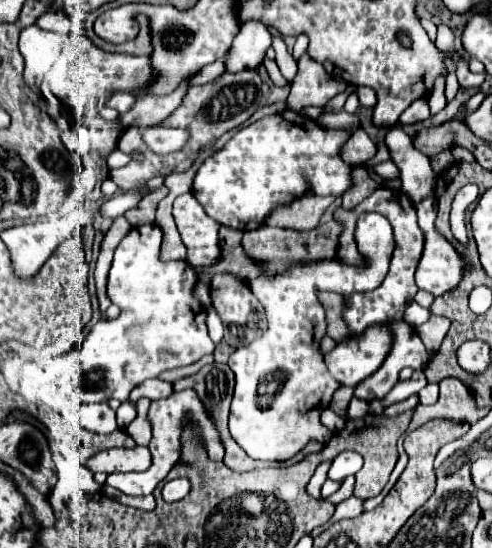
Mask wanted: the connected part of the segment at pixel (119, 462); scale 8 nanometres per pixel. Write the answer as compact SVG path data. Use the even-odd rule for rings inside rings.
M147 446L135 448L109 448L93 454L87 462L91 472L145 472L151 468L151 452Z

